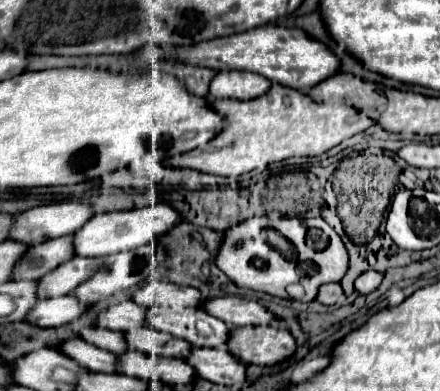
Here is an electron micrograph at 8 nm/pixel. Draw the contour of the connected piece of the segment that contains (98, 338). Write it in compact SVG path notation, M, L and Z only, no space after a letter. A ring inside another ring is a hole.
M90 328L90 330L82 332L82 338L94 346L114 352L116 356L120 356L128 350L128 342L126 342L124 334L118 334L118 332L106 330L106 328Z

